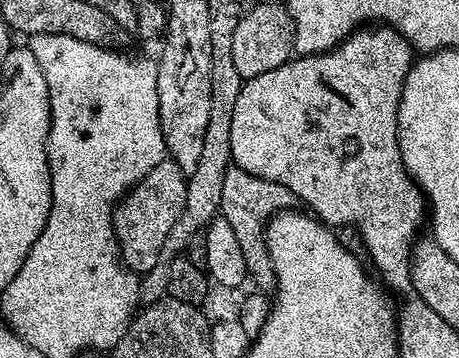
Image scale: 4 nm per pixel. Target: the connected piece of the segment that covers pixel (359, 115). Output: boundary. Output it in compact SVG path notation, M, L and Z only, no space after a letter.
M373 24L368 28L358 28L341 41L341 45L326 50L324 54L303 54L294 56L288 62L279 64L279 68L271 68L271 72L263 72L263 76L244 79L241 83L239 100L235 100L235 112L231 112L231 162L232 165L251 172L251 176L266 178L272 182L283 184L295 192L302 203L306 202L308 209L320 218L326 226L354 226L371 261L377 265L380 281L390 291L398 290L401 294L409 294L413 289L411 268L413 267L413 247L422 233L421 225L427 222L427 203L420 186L414 182L403 164L403 156L399 152L397 139L397 117L399 116L399 100L401 85L409 67L415 61L415 51L409 41L393 27L384 24Z

